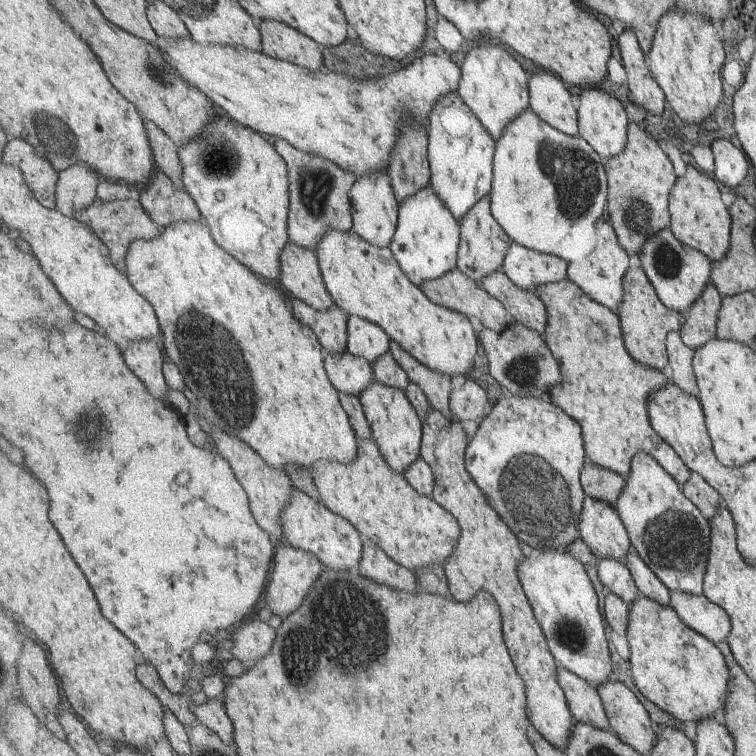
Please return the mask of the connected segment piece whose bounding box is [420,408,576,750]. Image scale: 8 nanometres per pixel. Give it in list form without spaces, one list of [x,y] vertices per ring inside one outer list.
[[[435,408],[429,411],[424,422],[420,454],[437,476],[434,499],[457,518],[462,528],[458,547],[444,564],[451,592],[459,602],[467,602],[485,589],[498,600],[505,640],[526,684],[530,722],[552,745],[565,750],[576,720],[559,682],[559,662],[551,652],[518,573],[526,549],[468,471],[466,452],[469,446],[469,436],[458,420],[449,420]]]

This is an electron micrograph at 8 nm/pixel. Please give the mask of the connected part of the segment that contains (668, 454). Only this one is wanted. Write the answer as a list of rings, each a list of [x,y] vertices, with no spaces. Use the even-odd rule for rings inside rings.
[[[569,276],[556,283],[539,285],[536,292],[542,297],[548,312],[544,336],[560,362],[562,371],[562,381],[550,388],[550,395],[556,405],[563,407],[582,424],[588,460],[627,477],[634,456],[639,451],[645,451],[654,456],[683,486],[690,479],[691,470],[682,456],[653,428],[648,411],[648,398],[671,381],[668,372],[648,367],[635,360],[627,350],[618,313],[588,295]]]

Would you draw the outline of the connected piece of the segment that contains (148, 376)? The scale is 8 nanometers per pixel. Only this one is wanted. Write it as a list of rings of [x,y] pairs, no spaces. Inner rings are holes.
[[[153,339],[131,341],[123,350],[123,354],[126,363],[147,384],[147,388],[171,407],[167,398],[170,386],[164,375],[165,356],[157,346],[157,341]]]

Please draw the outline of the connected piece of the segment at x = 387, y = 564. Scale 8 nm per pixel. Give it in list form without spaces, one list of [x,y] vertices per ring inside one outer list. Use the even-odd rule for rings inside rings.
[[[364,539],[362,559],[357,572],[379,584],[403,588],[409,592],[419,590],[419,574],[399,564],[374,540]]]

